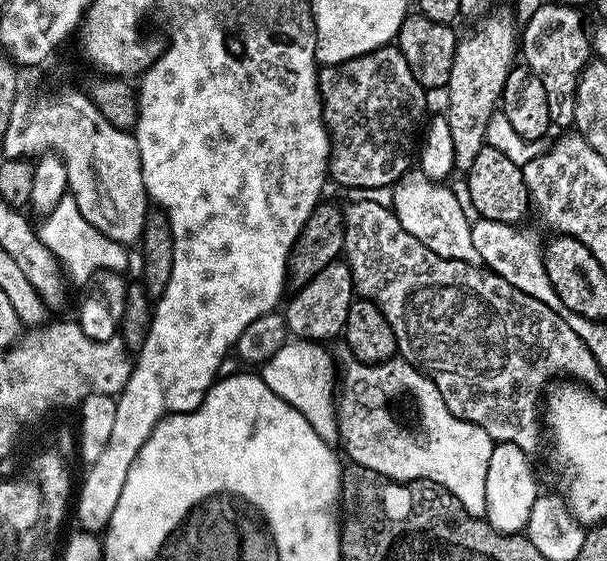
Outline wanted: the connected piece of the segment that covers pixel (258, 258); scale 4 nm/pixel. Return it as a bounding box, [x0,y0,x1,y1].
[75,30,331,532]

